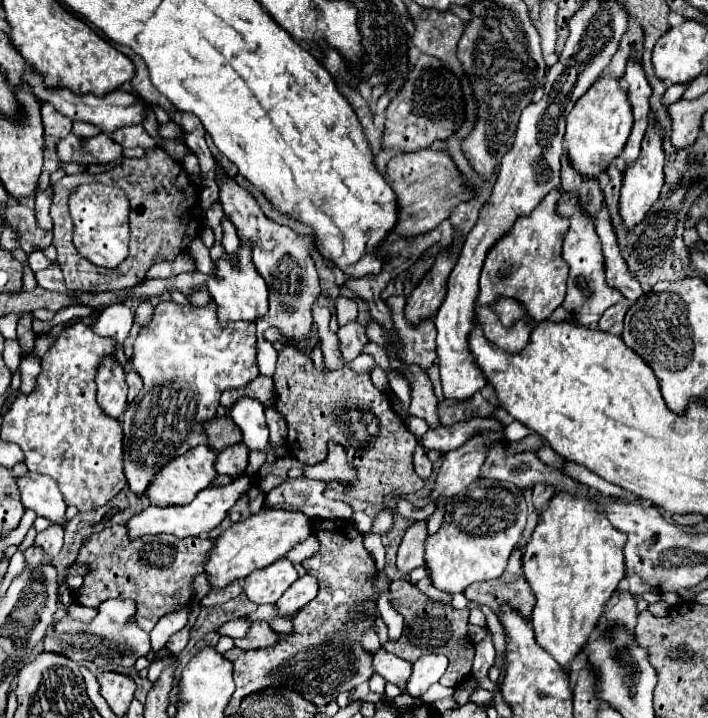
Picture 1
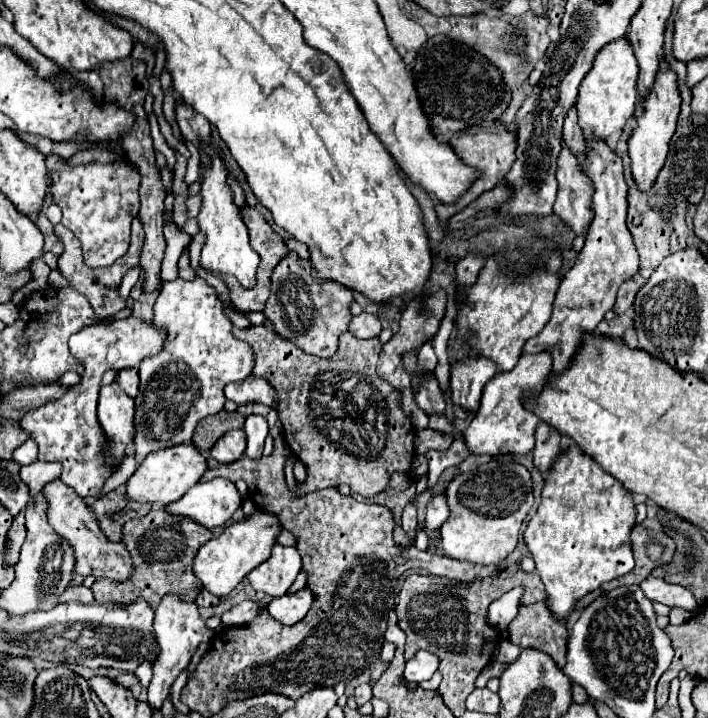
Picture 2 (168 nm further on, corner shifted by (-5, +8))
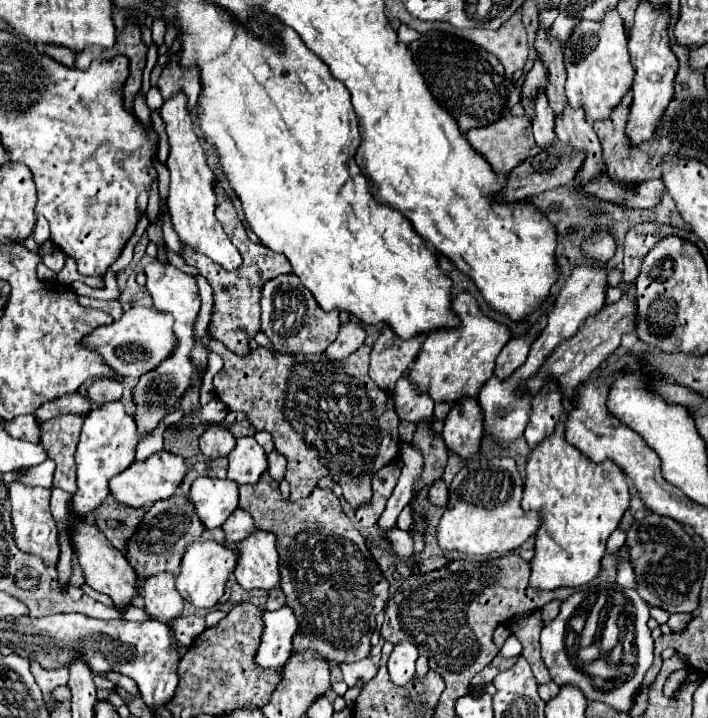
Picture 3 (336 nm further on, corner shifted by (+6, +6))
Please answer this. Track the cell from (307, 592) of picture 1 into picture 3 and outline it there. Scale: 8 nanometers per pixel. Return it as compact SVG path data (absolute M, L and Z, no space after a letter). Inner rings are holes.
M285 605L275 611L263 613L265 629L261 645L255 655L255 665L261 669L281 669L293 653L293 635L297 631L297 619Z

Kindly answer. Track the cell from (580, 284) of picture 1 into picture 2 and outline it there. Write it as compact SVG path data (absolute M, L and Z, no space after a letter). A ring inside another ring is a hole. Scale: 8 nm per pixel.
M564 149L560 151L560 165L558 165L558 197L554 203L554 213L566 221L576 235L586 235L588 227L594 221L592 211L592 193L594 185L580 169L578 159Z

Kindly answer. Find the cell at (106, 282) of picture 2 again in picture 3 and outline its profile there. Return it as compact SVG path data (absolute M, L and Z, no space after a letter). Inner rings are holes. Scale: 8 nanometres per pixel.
M77 297L79 303L83 307L93 307L93 309L99 309L99 311L105 311L109 313L113 319L119 319L123 315L123 307L121 303L117 301L97 301L97 299L89 299L89 297Z

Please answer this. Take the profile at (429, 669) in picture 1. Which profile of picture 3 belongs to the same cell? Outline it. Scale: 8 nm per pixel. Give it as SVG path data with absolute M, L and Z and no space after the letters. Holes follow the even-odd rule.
M401 641L393 647L389 657L389 675L393 683L405 685L415 675L415 661L417 661L417 647L409 641Z

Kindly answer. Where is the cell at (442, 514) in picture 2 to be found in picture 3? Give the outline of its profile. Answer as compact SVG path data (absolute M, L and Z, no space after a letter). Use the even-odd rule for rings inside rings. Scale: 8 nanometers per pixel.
M443 479L431 485L431 489L429 489L429 501L435 503L435 505L439 505L439 507L443 507L447 503L447 485L445 485Z

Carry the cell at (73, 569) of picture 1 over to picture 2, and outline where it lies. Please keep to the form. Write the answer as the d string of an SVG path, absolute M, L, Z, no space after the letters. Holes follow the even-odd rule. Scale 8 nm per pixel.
M54 479L44 485L42 497L48 505L46 515L48 523L54 527L56 533L60 533L72 547L76 555L74 573L76 575L94 575L94 577L106 577L114 581L126 581L132 575L132 561L122 543L112 543L104 537L104 533L98 527L96 517L90 513L88 505L82 501L82 497L68 485L64 485L60 479Z

